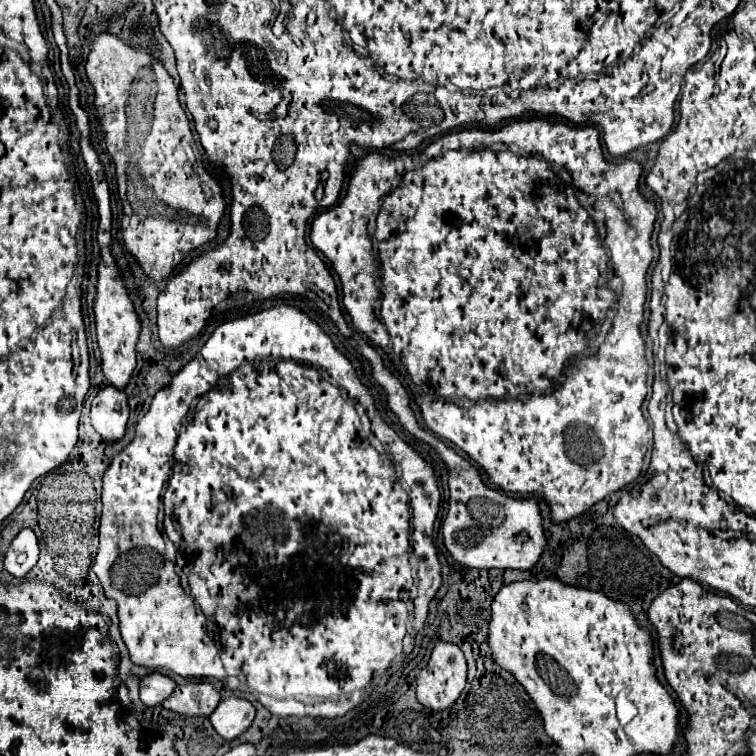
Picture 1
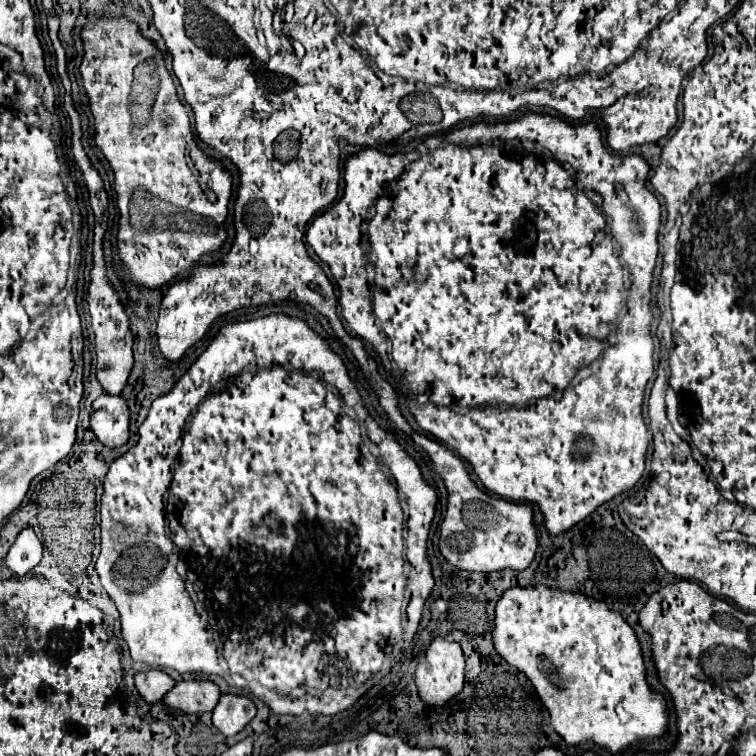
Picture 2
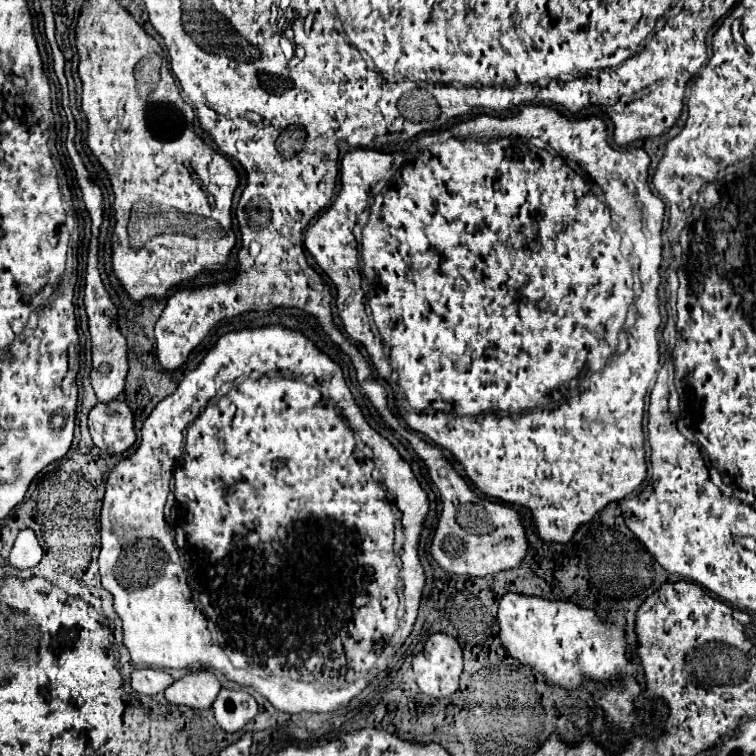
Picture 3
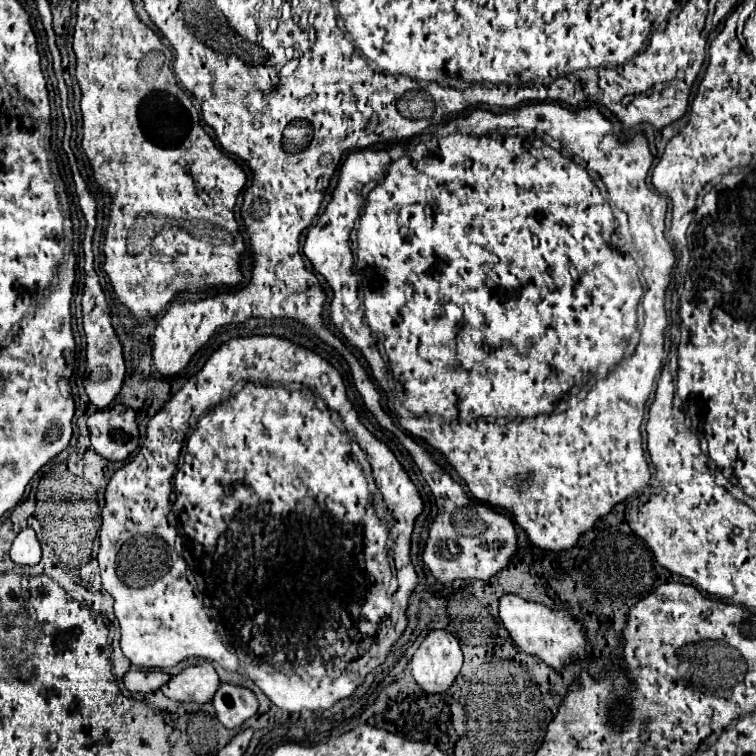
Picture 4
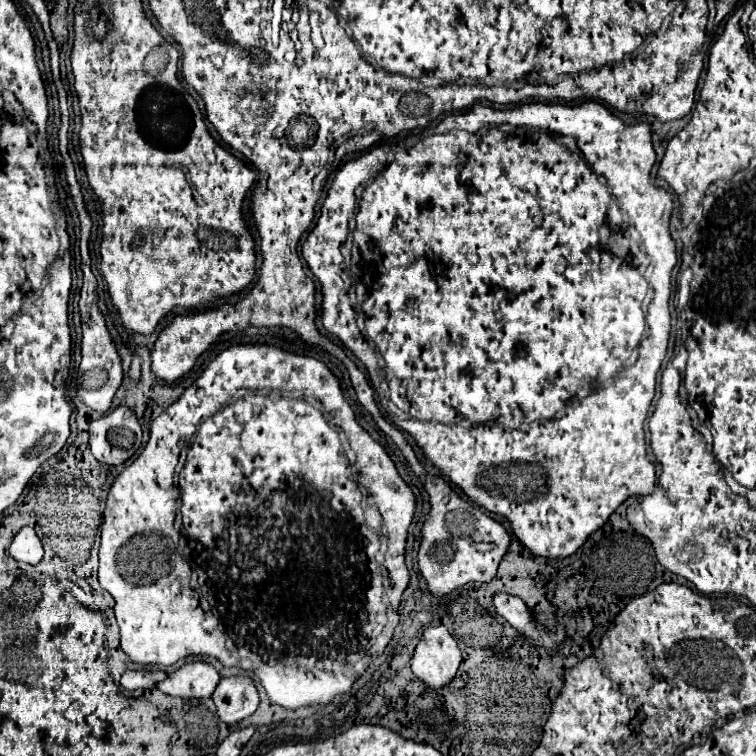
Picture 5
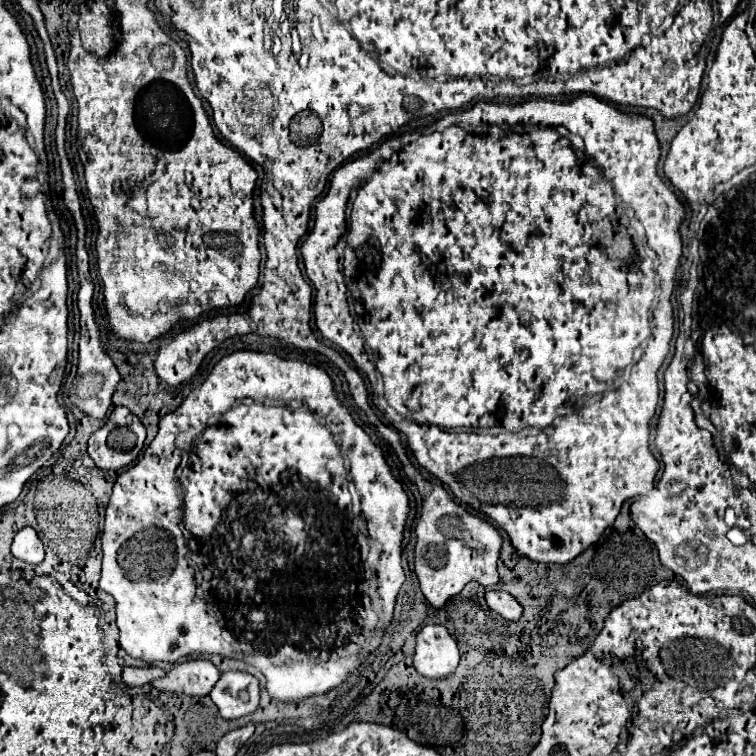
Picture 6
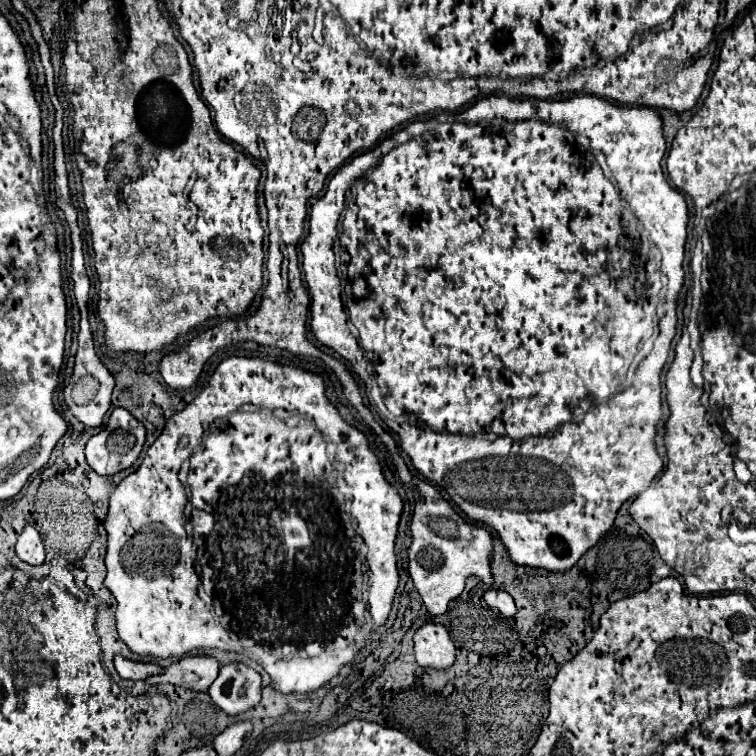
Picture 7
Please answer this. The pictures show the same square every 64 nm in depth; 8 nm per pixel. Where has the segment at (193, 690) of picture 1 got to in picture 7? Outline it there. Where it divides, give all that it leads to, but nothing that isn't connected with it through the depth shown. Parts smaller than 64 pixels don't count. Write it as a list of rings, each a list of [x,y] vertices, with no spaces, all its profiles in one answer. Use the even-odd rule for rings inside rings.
[[[190,656],[182,658],[168,668],[164,668],[162,674],[148,678],[148,684],[174,684],[182,686],[194,692],[206,692],[210,684],[218,676],[218,660],[210,656]]]

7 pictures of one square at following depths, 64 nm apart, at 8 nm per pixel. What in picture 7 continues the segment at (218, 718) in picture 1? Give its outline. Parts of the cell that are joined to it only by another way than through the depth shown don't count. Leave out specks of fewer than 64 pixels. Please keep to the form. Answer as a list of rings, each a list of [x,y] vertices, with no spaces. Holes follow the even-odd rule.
[[[228,664],[220,668],[208,694],[228,716],[238,716],[260,702],[260,688],[262,678],[256,670],[244,664]]]

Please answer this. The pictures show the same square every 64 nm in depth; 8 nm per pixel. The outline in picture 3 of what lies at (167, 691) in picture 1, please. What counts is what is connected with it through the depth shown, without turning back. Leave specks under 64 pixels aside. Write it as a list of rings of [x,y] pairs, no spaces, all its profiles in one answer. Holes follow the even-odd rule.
[[[134,670],[132,672],[132,688],[138,694],[146,694],[146,696],[162,694],[172,682],[174,678],[162,670]]]

